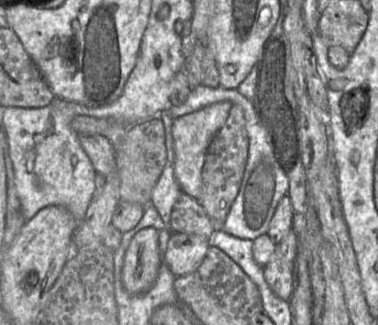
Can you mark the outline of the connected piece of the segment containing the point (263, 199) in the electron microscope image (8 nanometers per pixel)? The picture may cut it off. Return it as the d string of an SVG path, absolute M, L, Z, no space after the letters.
M200 84L190 90L187 99L182 104L168 106L165 110L175 119L210 104L225 100L230 101L233 105L241 106L245 118L249 147L240 189L226 217L222 230L235 237L253 241L258 236L267 233L279 201L288 193L289 179L274 155L268 133L260 123L252 101L239 93L237 88L227 89L220 85L208 87Z

